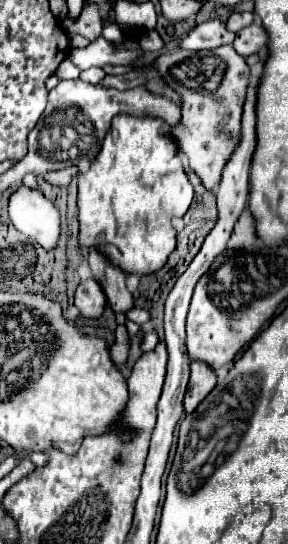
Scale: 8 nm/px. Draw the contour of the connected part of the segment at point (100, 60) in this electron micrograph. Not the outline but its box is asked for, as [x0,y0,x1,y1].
[71,37,141,69]

